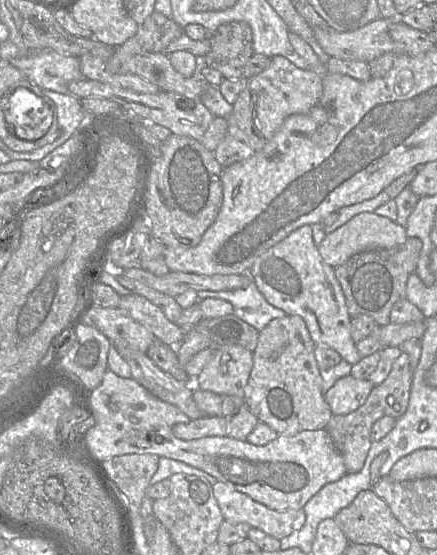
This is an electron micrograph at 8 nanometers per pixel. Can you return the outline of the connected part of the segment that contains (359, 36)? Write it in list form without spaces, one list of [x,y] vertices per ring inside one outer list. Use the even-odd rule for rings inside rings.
[[[378,18],[351,32],[337,32],[328,27],[314,27],[313,35],[332,58],[360,60],[366,63],[384,53],[400,53],[389,35],[391,25],[400,20]]]

